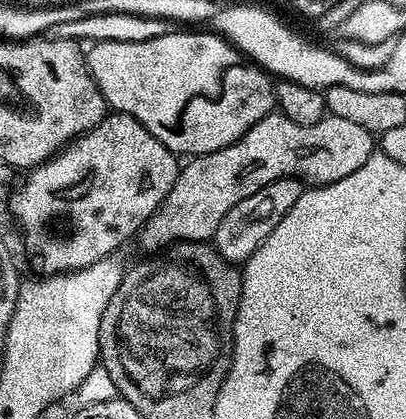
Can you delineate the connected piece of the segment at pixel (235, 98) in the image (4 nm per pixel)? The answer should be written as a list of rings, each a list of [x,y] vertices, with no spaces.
[[[164,31],[159,37],[145,41],[98,41],[86,53],[88,69],[102,91],[105,106],[138,119],[138,123],[142,123],[142,127],[146,127],[154,139],[177,155],[218,151],[246,135],[246,131],[250,131],[258,119],[277,108],[273,78],[259,65],[242,59],[231,41],[215,32],[207,32]]]

